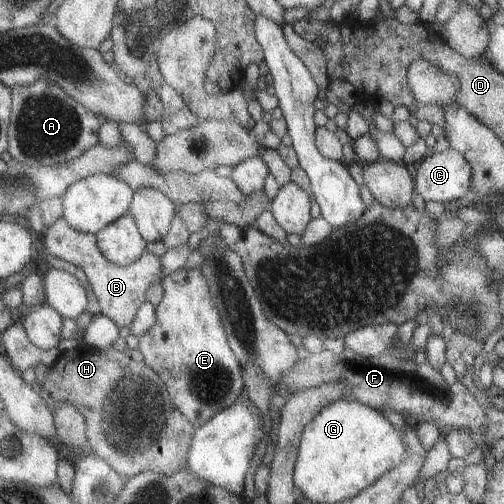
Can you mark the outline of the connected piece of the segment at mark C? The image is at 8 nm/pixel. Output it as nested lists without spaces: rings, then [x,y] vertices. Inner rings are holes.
[[[453,147],[440,153],[431,152],[425,160],[417,165],[415,177],[415,192],[420,194],[425,201],[448,203],[459,200],[470,194],[472,186],[472,168],[469,168],[465,156]]]

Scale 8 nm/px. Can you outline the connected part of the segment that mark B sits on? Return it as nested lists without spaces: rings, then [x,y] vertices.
[[[62,216],[43,232],[42,242],[42,247],[49,254],[66,260],[84,271],[100,305],[101,314],[111,318],[121,328],[131,326],[136,319],[137,311],[147,301],[149,288],[152,284],[161,283],[165,276],[161,257],[147,251],[135,263],[127,266],[113,264],[103,256],[96,234],[75,230]]]

